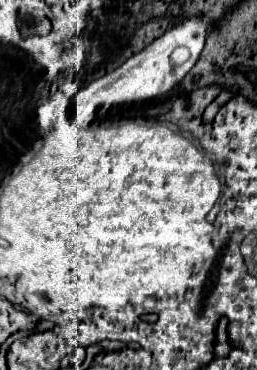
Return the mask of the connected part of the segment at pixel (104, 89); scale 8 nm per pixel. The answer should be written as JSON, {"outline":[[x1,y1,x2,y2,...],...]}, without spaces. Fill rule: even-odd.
{"outline":[[191,16,183,24,167,30,161,38,151,42,139,54,133,54,117,70,107,72,103,78,93,80,85,88,81,88,75,94,75,100,73,100,73,116,75,116,73,122,79,124,81,128,87,128,93,122,93,114,99,108,115,108,115,106,125,106,125,104,137,104,137,102,145,102,145,100,159,98,159,96,167,94,185,78,185,74,199,60,199,54,201,54,203,44,205,44,205,36,207,36,207,20,201,18,201,16],[179,46,185,46,191,52,191,58,181,66,173,66,173,64,169,64,169,56]]}

